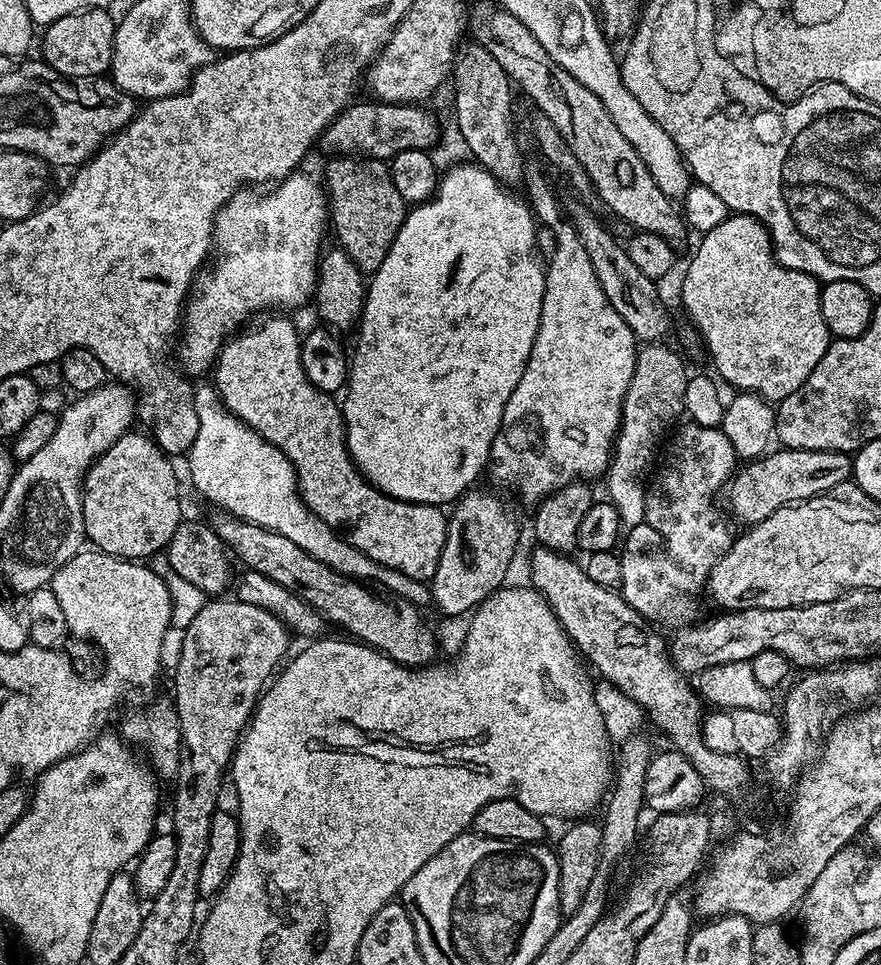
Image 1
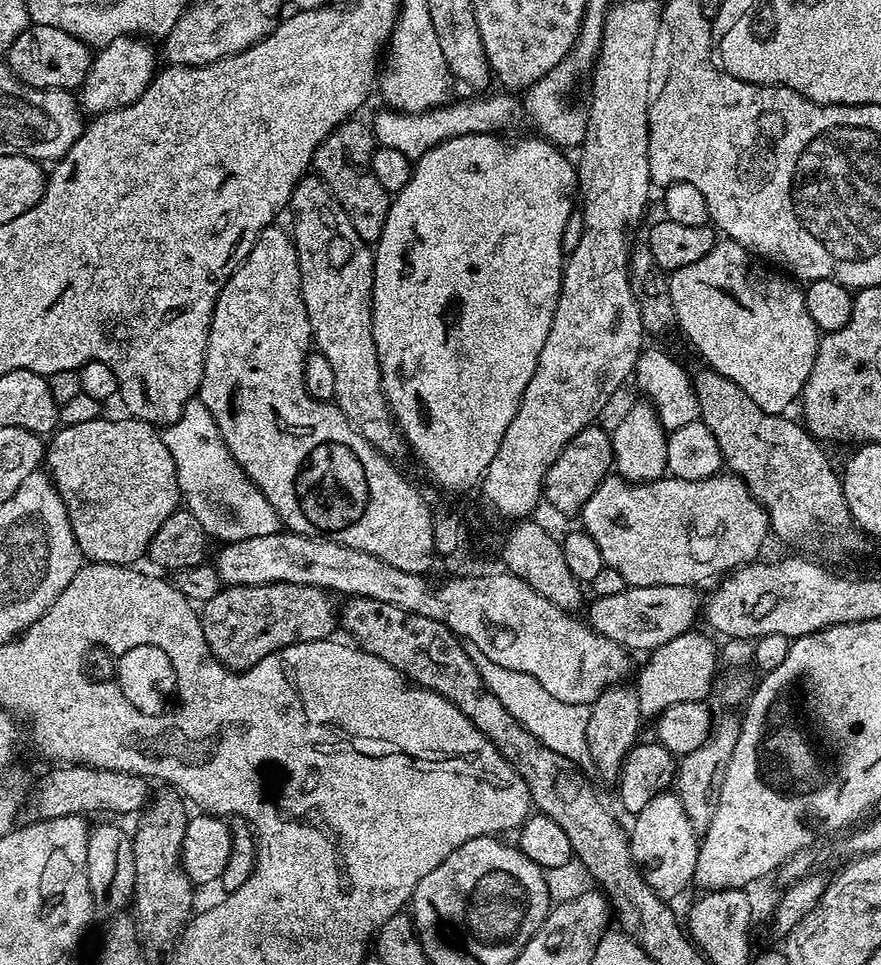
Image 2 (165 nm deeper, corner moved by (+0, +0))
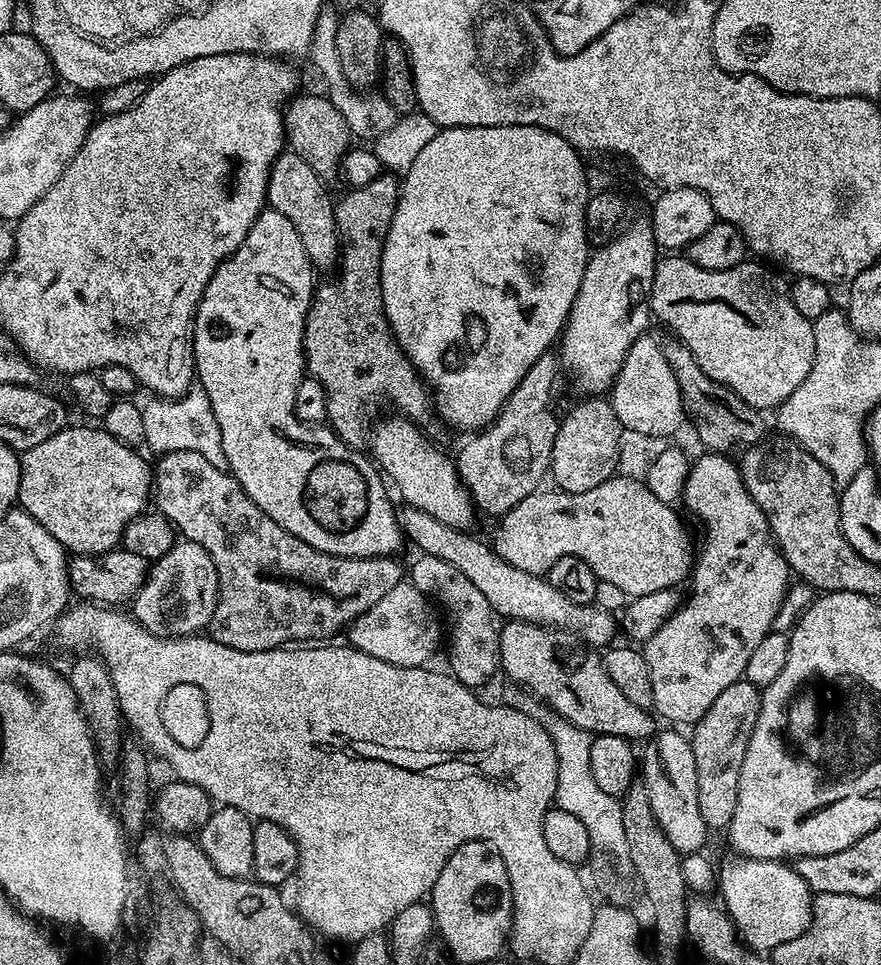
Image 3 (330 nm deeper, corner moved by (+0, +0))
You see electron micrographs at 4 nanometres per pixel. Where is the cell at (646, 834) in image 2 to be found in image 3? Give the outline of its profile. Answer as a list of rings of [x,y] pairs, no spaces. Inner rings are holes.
[[[672,730],[676,732],[657,731],[651,740],[647,741],[648,748],[642,752],[642,783],[646,786],[646,794],[650,794],[650,810],[654,810],[654,818],[658,818],[658,826],[662,826],[662,830],[666,834],[666,838],[670,838],[670,842],[681,854],[689,852],[699,852],[705,846],[710,829],[706,826],[706,822],[702,822],[702,810],[698,810],[698,770],[694,766],[694,750],[692,749],[692,741],[687,735],[684,736],[683,731]]]

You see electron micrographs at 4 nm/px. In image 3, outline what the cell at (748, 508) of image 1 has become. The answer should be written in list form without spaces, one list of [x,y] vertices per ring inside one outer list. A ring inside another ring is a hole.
[[[611,476],[602,486],[585,492],[562,492],[551,490],[531,492],[518,506],[514,506],[499,517],[496,533],[490,538],[490,545],[510,566],[526,570],[526,574],[544,576],[558,562],[558,558],[573,556],[582,558],[590,570],[594,570],[597,580],[611,582],[626,590],[629,598],[642,594],[654,594],[654,590],[676,588],[687,581],[694,567],[694,544],[688,541],[688,532],[680,521],[673,505],[654,498],[644,480]]]

